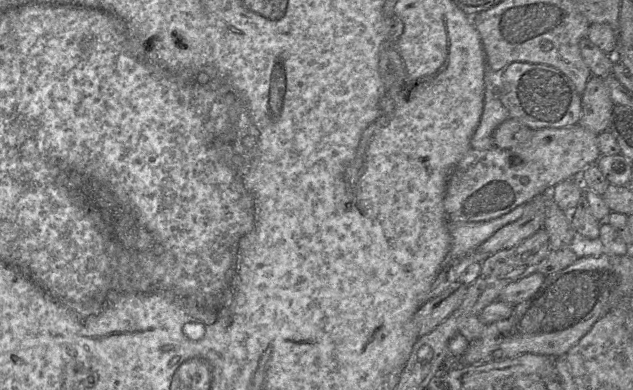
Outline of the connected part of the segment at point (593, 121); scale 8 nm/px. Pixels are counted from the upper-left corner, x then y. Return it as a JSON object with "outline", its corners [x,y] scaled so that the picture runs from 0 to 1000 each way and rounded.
{"outline":[[[935,192],[918,241],[919,292],[913,318],[945,346],[961,333],[970,262],[953,200]]]}

